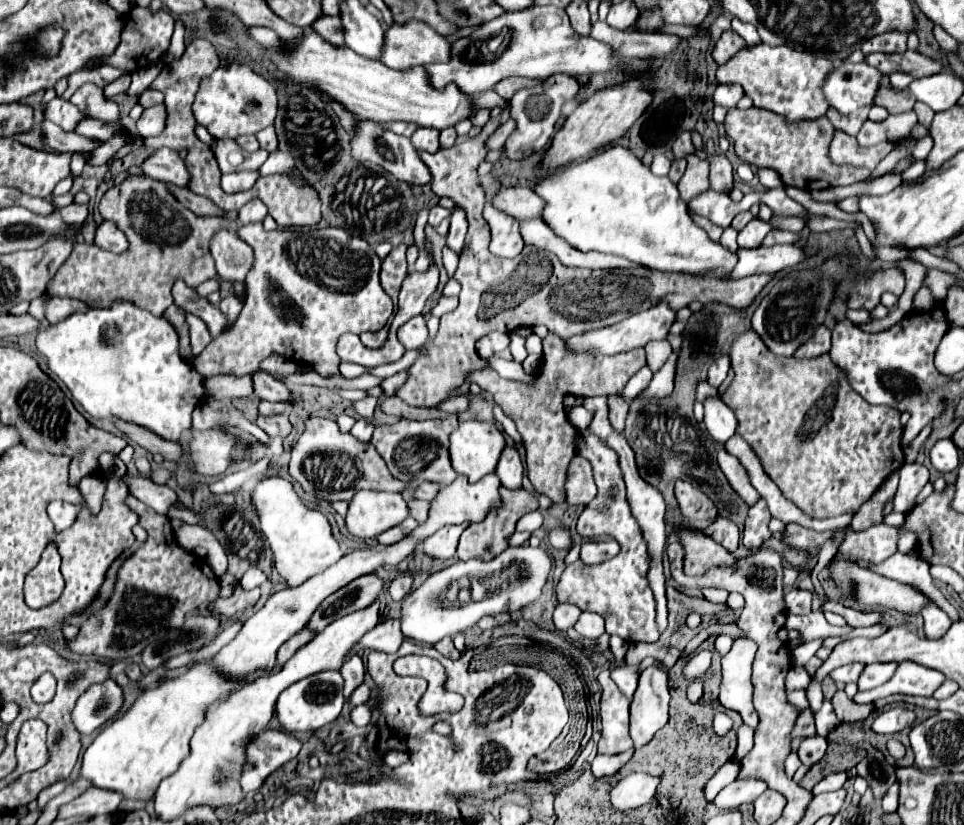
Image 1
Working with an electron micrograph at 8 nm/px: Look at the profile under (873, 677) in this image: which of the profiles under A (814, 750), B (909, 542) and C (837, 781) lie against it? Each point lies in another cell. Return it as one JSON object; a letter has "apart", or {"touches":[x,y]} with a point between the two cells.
{"A":"apart","B":"apart","C":"apart"}

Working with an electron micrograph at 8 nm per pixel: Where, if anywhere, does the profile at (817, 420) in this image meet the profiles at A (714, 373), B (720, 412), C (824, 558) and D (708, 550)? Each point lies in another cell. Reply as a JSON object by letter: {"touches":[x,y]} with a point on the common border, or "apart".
{"A":{"touches":[730,361]},"B":{"touches":[732,411]},"C":"apart","D":"apart"}

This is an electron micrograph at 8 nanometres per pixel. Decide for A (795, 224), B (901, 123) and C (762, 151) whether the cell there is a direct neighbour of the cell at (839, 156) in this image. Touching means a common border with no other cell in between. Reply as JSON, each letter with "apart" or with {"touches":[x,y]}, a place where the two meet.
{"A":"apart","B":{"touches":[872,145]},"C":{"touches":[839,164]}}

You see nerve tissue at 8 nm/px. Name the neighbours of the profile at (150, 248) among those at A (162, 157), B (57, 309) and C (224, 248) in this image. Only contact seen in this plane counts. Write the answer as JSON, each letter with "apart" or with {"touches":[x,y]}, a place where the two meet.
{"A":{"touches":[157,178]},"B":{"touches":[68,297]},"C":{"touches":[210,249]}}

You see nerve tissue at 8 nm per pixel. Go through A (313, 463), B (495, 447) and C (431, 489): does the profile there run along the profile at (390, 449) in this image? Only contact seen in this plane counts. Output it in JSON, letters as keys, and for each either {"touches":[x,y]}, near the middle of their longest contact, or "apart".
{"A":{"touches":[386,465]},"B":{"touches":[449,452]},"C":{"touches":[431,481]}}

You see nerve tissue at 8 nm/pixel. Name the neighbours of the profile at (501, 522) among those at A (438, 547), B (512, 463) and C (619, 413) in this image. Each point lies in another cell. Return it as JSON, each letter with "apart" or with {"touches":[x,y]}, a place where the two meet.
{"A":{"touches":[459,538]},"B":{"touches":[509,488]},"C":"apart"}

